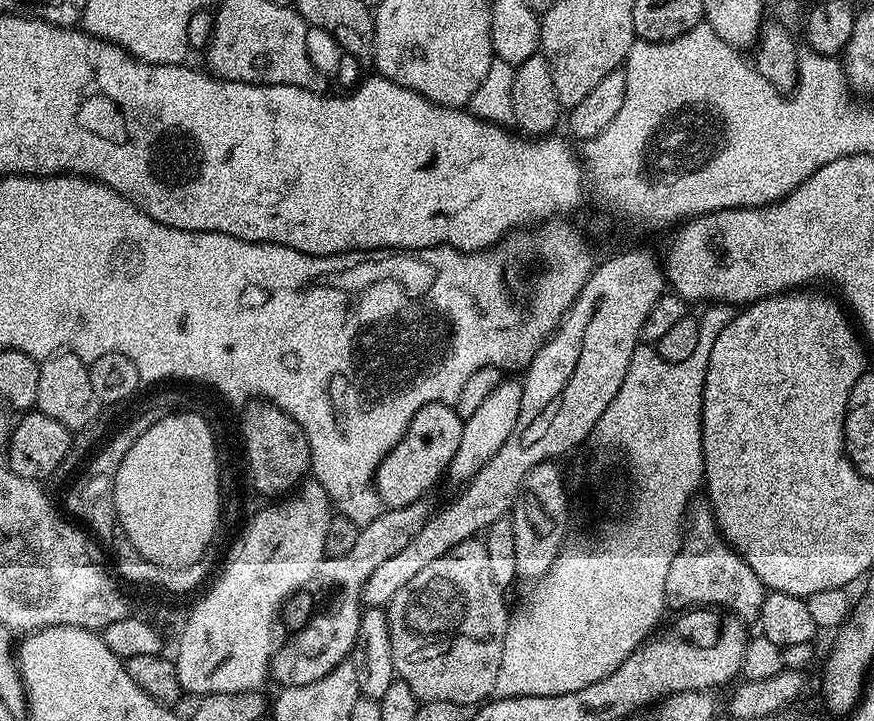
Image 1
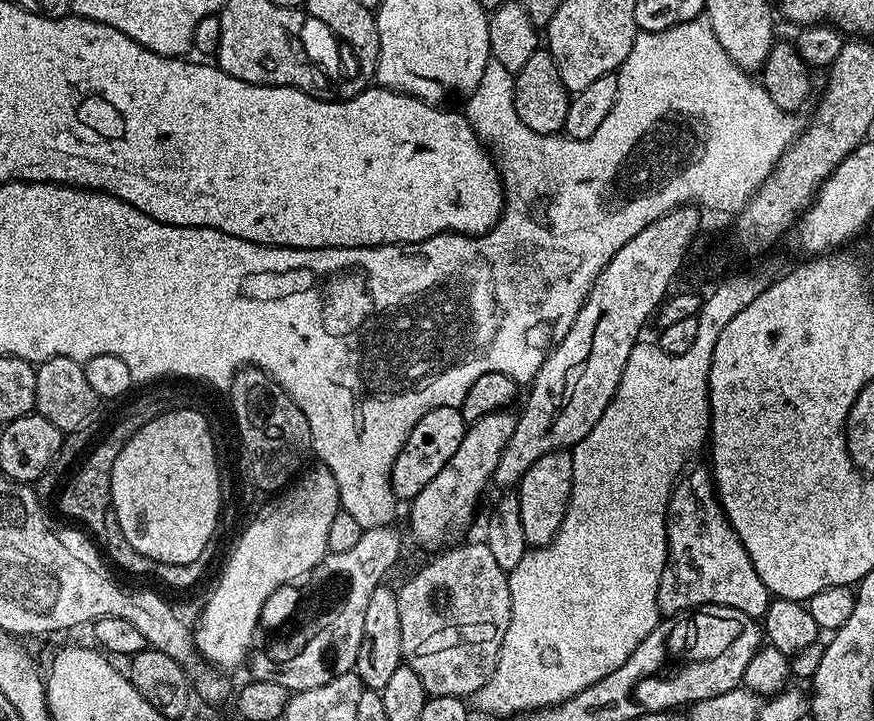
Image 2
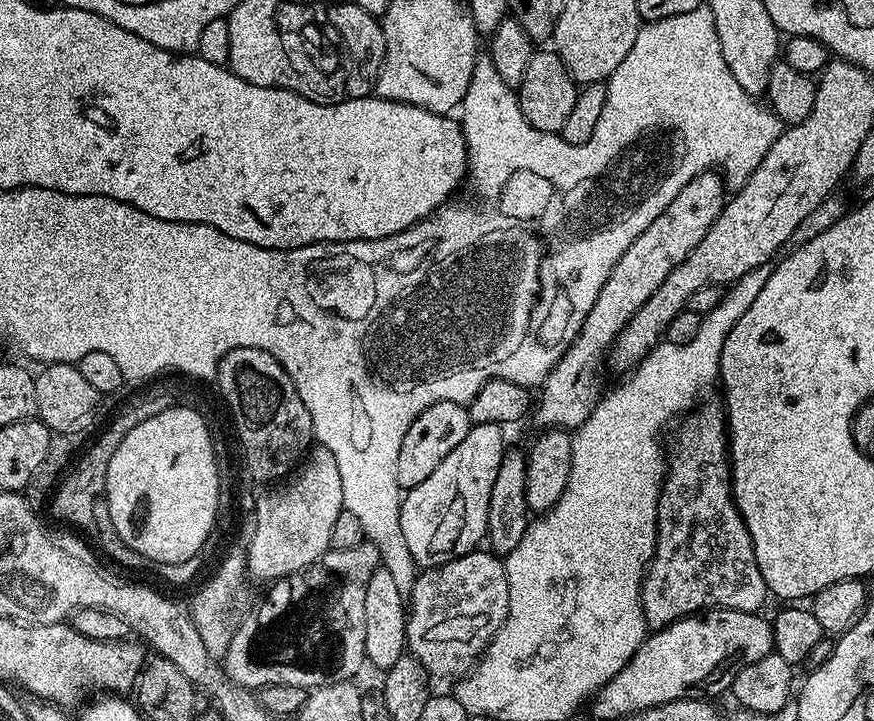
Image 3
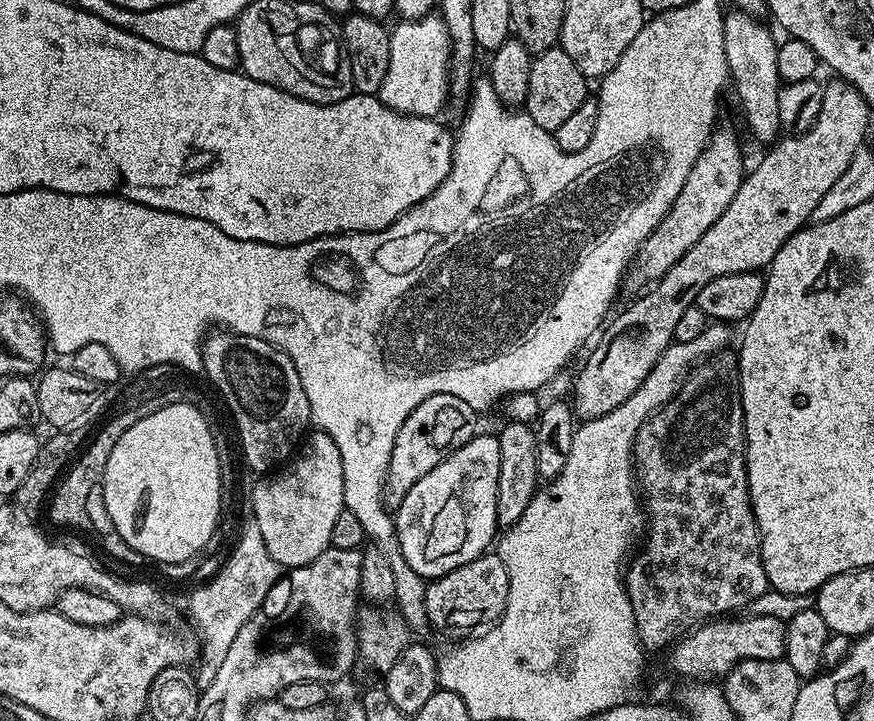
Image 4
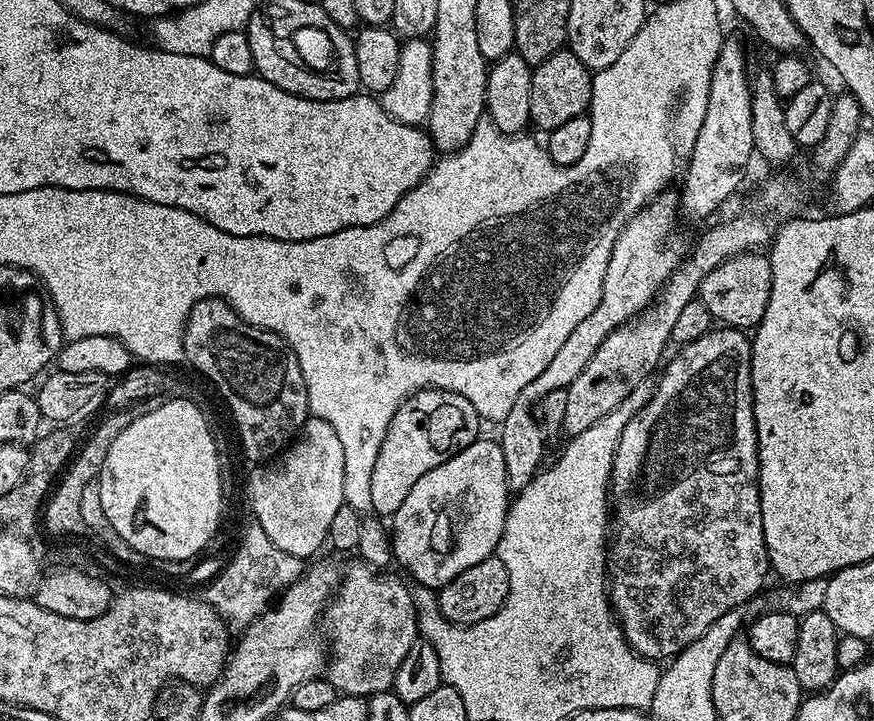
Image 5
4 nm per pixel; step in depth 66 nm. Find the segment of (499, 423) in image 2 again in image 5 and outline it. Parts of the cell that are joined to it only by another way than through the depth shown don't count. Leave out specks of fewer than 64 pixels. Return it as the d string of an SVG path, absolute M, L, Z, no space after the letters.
M477 438L470 446L466 446L466 450L442 462L442 466L434 466L430 474L422 474L422 478L414 482L410 494L406 494L402 506L398 506L396 513L390 517L392 555L395 563L400 563L413 576L416 584L439 590L454 578L458 578L462 570L478 566L478 562L490 558L499 549L510 503L506 458L502 458L502 450L495 439L484 439Z

